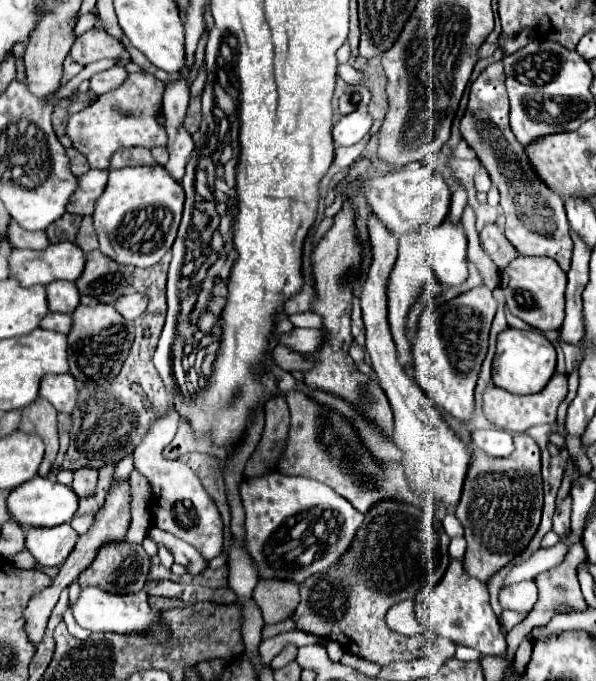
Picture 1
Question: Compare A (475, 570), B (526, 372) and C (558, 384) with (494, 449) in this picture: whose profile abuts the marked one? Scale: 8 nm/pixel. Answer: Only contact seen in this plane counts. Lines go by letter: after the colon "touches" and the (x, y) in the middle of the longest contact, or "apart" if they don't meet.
A: touches (493, 456)
B: apart
C: touches (497, 427)

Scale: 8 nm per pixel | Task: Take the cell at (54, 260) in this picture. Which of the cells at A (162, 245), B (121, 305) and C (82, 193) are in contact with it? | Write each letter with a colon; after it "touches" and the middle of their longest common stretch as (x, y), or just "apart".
A: apart
B: apart
C: apart

